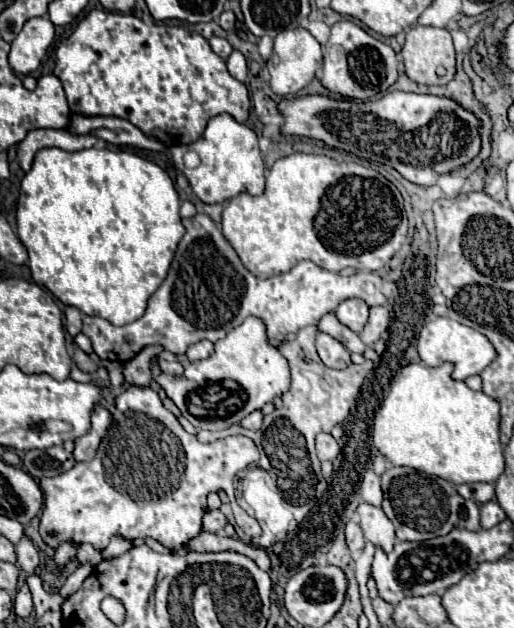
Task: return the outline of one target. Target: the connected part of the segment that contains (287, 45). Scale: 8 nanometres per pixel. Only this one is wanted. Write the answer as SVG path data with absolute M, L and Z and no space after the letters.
M298 26L294 30L282 30L274 38L274 52L268 58L268 62L266 62L266 68L270 72L270 88L278 96L296 94L296 92L300 92L304 86L308 86L314 80L316 70L320 66L322 66L320 44L306 28Z

